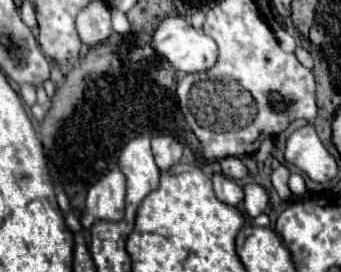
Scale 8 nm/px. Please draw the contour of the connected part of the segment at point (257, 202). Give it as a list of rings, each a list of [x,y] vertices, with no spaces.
[[[247,184],[243,190],[245,190],[245,200],[243,200],[245,212],[251,218],[259,216],[267,208],[267,192],[259,184]]]

